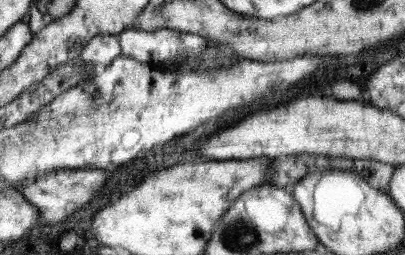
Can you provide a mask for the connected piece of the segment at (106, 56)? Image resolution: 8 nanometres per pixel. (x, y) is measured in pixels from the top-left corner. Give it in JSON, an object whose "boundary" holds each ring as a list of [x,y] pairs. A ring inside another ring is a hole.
{"boundary":[[[105,34],[97,35],[87,42],[83,48],[80,59],[85,60],[97,67],[104,67],[111,64],[111,61],[119,55],[123,55],[123,37]]]}

